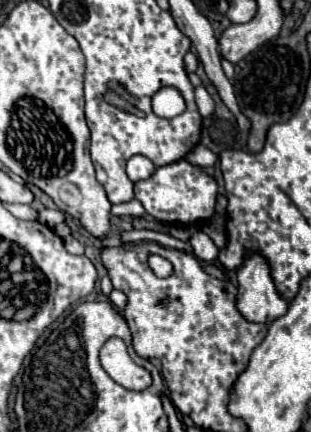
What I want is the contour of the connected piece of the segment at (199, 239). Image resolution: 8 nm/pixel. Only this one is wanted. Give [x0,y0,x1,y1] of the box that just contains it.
[189,232,219,262]

